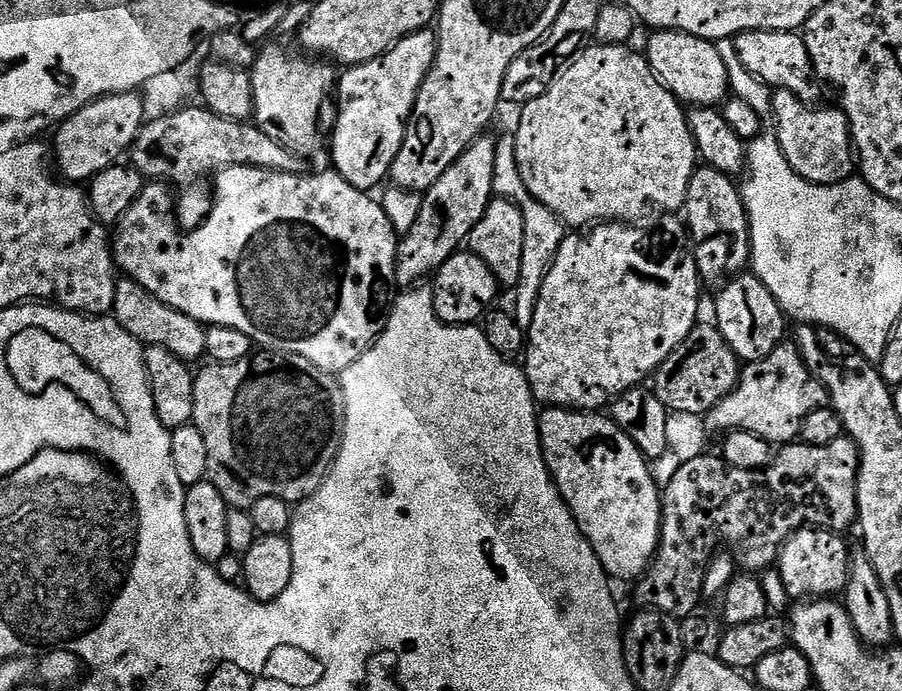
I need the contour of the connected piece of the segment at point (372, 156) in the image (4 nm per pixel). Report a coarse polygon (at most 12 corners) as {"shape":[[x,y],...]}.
{"shape":[[431,31],[339,77],[331,167],[389,179],[436,61]]}

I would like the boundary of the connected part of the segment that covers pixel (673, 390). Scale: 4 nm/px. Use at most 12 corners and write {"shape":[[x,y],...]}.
{"shape":[[697,323],[654,373],[665,408],[703,417],[740,382],[715,323]]}

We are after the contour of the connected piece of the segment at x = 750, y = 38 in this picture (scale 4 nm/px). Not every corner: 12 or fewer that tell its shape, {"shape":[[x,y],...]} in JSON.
{"shape":[[799,31],[742,32],[761,84],[819,105],[825,85]]}

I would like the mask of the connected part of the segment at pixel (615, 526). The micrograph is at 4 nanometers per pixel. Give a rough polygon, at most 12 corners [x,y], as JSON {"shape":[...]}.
{"shape":[[545,407],[540,445],[609,577],[644,576],[661,489],[604,414]]}

